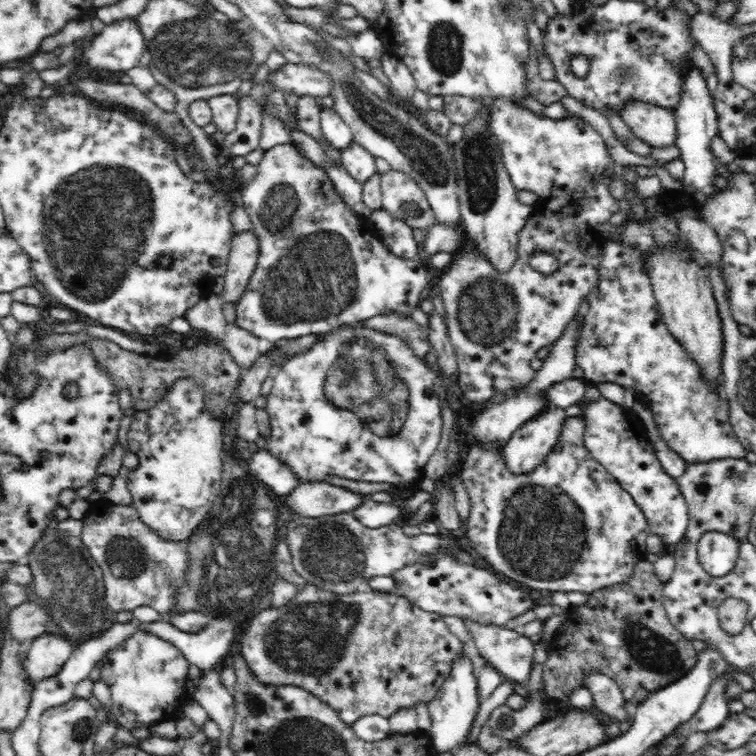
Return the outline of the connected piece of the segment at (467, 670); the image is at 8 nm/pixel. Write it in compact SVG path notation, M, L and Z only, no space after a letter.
M463 652L458 659L455 659L450 675L445 679L435 699L427 703L427 710L431 719L430 737L433 740L435 752L452 753L469 738L472 722L476 719L480 706L476 671L472 660Z

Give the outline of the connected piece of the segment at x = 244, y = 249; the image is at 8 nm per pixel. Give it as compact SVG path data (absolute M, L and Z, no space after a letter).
M252 230L237 234L232 240L226 272L222 276L225 288L220 298L224 304L235 304L240 300L257 262L258 238Z

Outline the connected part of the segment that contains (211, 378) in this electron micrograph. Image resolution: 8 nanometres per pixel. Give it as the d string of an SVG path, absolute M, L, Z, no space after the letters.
M106 339L90 340L84 342L90 347L92 355L96 357L98 365L110 375L112 383L118 390L127 388L132 396L132 408L145 411L152 408L159 398L166 394L174 381L180 377L192 377L196 383L204 385L204 404L214 417L222 417L223 410L232 396L244 370L232 358L231 354L220 345L210 342L201 342L195 348L183 348L172 359L155 359L149 355L124 350L120 345Z

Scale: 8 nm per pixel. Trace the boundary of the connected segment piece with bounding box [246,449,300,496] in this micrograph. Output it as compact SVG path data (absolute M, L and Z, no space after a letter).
M266 449L252 453L246 463L250 475L254 475L260 483L271 490L272 494L291 493L300 484L296 473Z

